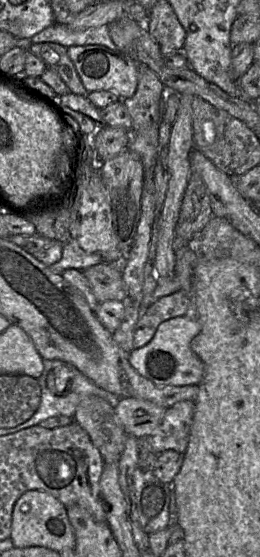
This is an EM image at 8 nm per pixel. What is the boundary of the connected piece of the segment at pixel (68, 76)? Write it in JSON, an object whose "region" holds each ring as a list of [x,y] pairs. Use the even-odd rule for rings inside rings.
{"region":[[[31,42],[28,51],[41,58],[48,68],[57,73],[70,89],[70,93],[87,97],[88,91],[68,55],[67,47],[54,42]]]}

